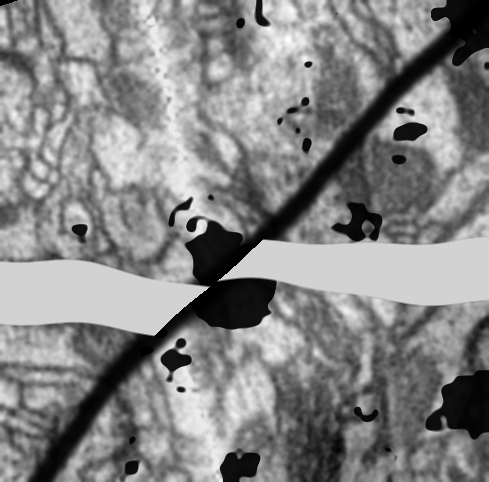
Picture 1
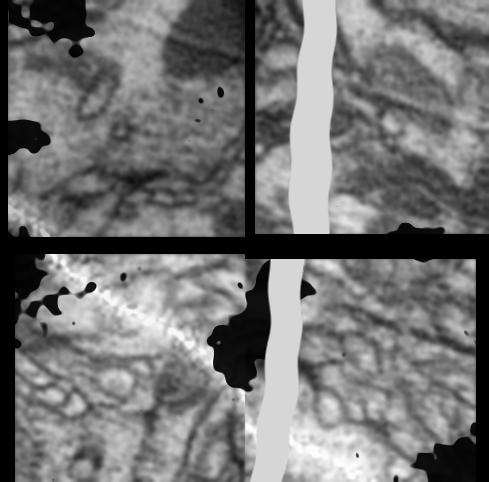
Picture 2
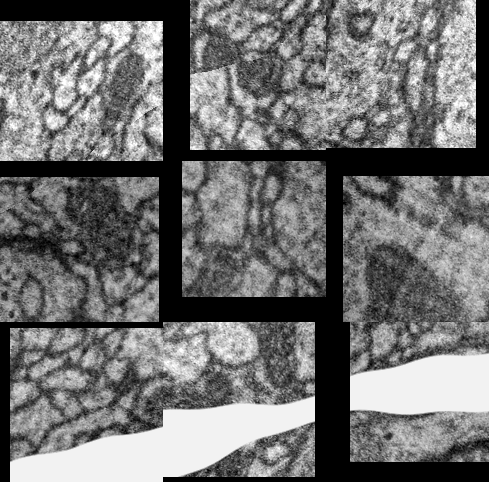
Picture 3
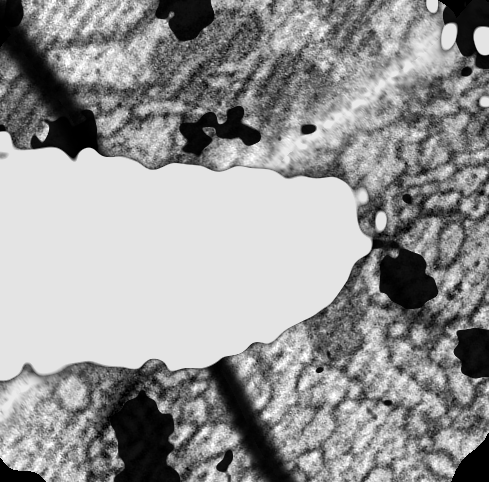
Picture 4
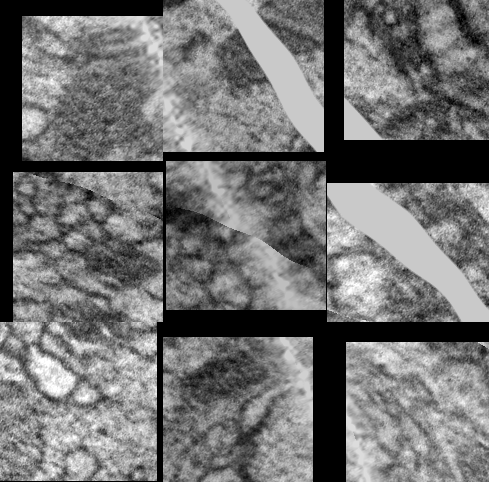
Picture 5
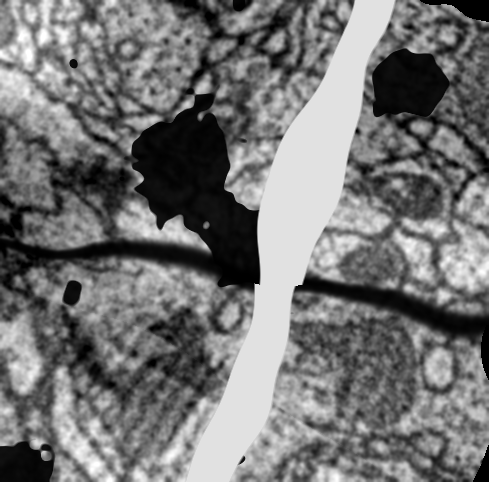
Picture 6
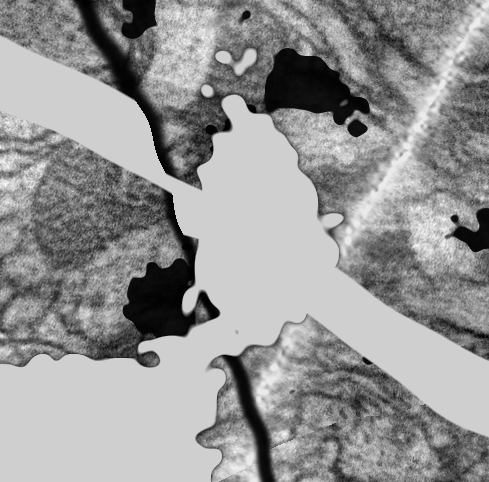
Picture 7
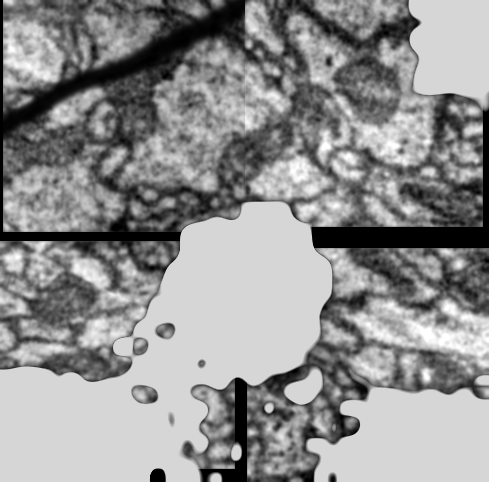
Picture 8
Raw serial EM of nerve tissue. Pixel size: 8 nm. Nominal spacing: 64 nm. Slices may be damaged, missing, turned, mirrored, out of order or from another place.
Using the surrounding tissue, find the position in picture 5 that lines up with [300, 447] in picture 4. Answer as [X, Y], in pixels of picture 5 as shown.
[101, 376]

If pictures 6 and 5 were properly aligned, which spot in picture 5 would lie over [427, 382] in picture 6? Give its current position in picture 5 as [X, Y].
[39, 114]

